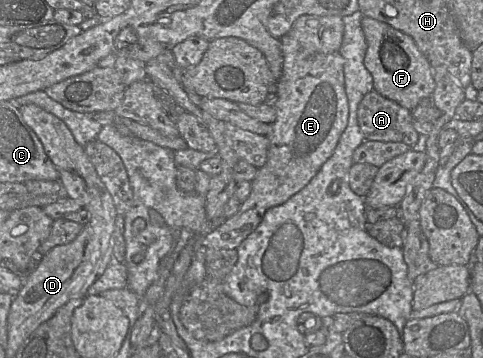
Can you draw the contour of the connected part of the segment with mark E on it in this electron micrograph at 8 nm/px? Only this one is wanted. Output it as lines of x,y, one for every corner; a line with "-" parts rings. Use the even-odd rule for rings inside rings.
289,34
282,36
280,41
284,57
283,71
275,85
275,93
269,99
275,107
277,117
271,124
270,133
266,135
269,140
266,163
258,168
255,178
251,181
251,192
241,203
239,210
202,236
200,245
203,247
237,249
241,242
257,228
268,209
285,203
310,182
333,154
347,126
348,100
344,88
344,60
340,53
304,52
299,43

